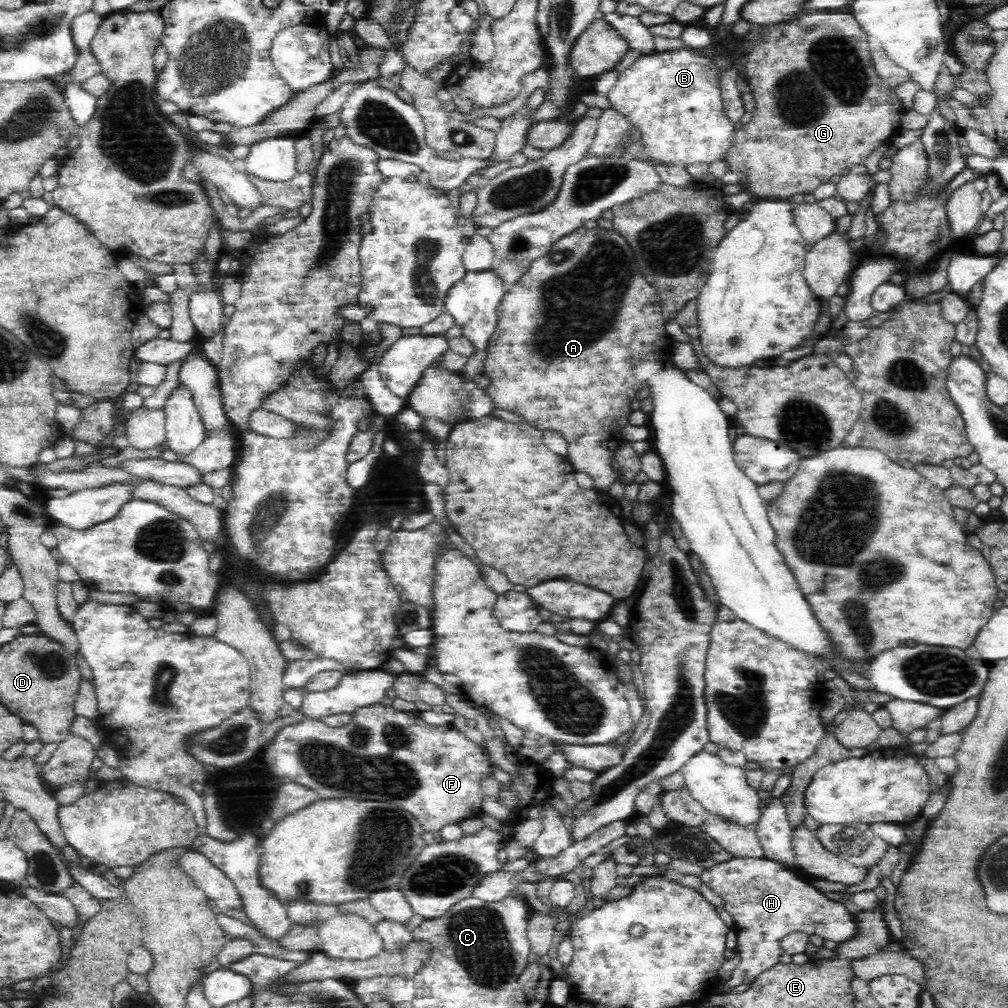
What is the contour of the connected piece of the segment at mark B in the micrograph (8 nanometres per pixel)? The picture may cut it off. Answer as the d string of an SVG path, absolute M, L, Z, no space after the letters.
M686 48L674 51L657 52L654 56L642 56L631 68L620 74L620 83L612 90L609 100L613 109L628 116L642 129L645 154L652 160L664 164L688 164L696 162L714 162L725 157L726 150L734 138L735 126L722 116L722 99L716 81L714 62L706 56Z

